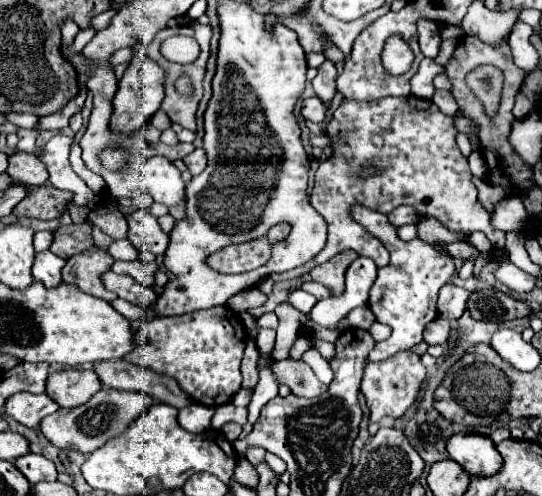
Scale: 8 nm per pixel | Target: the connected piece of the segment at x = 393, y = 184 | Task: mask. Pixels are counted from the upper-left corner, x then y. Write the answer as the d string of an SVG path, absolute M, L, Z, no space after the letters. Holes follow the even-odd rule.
M384 97L370 103L344 101L332 115L328 135L336 139L334 155L320 163L316 183L310 193L310 205L328 223L328 241L310 263L282 273L280 277L270 275L272 281L302 277L316 265L322 265L346 249L354 249L358 255L370 257L378 267L384 267L390 261L390 254L376 237L354 221L354 205L380 213L392 213L400 205L418 205L418 213L422 217L436 217L452 231L482 231L494 249L504 247L506 233L492 229L490 213L478 201L468 161L456 145L458 129L454 125L454 117L438 111L432 101L414 97ZM370 165L382 167L380 175L370 179L352 177L362 171L362 167Z

